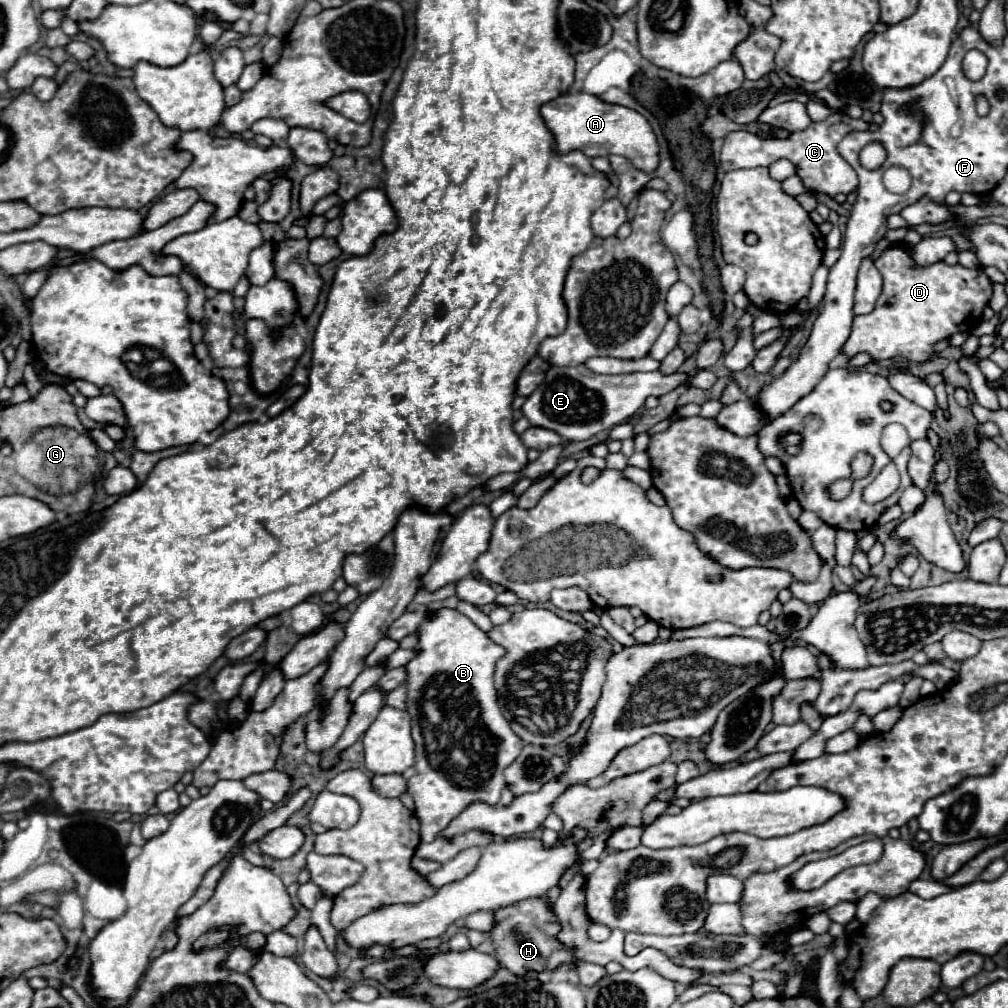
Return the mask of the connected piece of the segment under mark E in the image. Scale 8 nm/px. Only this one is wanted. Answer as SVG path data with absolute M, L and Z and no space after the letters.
M585 364L569 368L551 366L545 374L545 380L525 400L521 412L533 426L549 428L565 440L581 442L625 422L639 408L643 408L647 396L663 396L675 386L679 386L683 380L685 376L677 372L669 376L663 376L661 372L635 372L611 376L595 374Z

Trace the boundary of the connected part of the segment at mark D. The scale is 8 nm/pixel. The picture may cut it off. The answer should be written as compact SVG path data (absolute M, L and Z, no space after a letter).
M903 244L887 248L875 260L875 266L883 276L883 292L875 310L853 318L851 336L841 350L847 358L869 352L875 362L895 358L925 362L933 356L935 342L957 332L971 332L981 322L981 312L993 294L993 284L981 268L969 270L961 264L947 266L945 262L919 268Z

